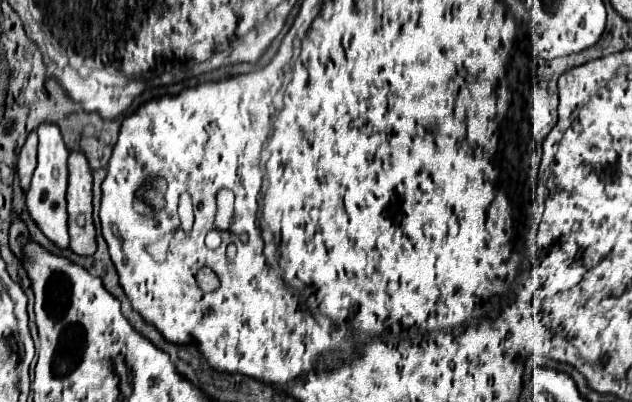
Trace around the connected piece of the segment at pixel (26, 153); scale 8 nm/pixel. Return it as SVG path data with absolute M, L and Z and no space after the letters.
M30 133L20 155L18 155L18 163L16 163L16 173L18 173L18 179L20 179L20 187L22 191L26 193L28 187L30 187L30 179L32 179L32 173L36 169L36 145L38 145L38 137L36 133Z

